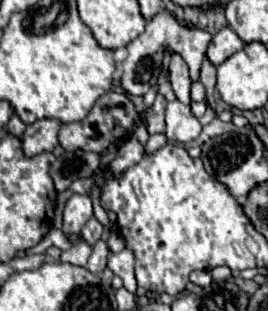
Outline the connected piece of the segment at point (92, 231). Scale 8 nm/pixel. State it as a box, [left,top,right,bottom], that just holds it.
[82,217,104,247]

